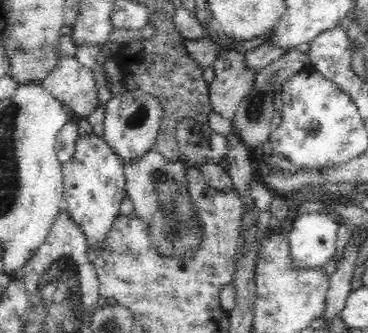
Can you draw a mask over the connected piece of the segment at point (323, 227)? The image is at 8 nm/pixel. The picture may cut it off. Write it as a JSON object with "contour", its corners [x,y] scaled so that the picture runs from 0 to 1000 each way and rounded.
{"contour":[[[889,631],[804,649],[783,703],[796,802],[875,808],[908,769],[918,688],[921,673]]]}

